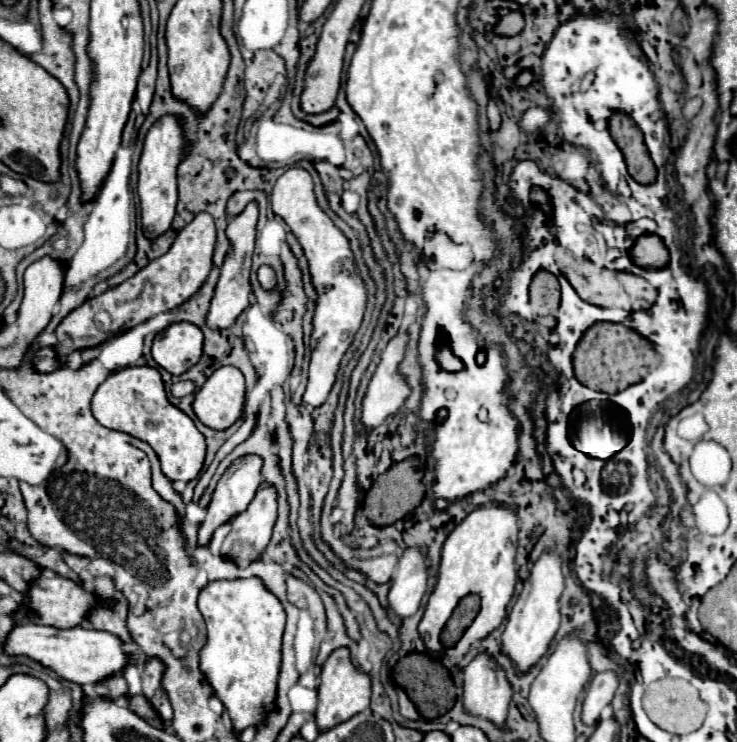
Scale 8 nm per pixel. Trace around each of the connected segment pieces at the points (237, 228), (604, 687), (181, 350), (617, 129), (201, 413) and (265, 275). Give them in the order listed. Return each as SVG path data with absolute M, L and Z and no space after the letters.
M251 200L245 210L227 226L227 238L231 242L229 254L225 258L225 264L221 268L221 276L215 288L215 296L211 300L211 308L207 314L207 324L211 328L229 328L235 324L237 316L249 306L249 268L251 268L251 254L255 246L255 232L257 232L257 218L259 218L259 206L255 200Z
M605 670L593 676L585 702L583 702L583 722L585 724L595 724L601 716L601 710L613 700L613 694L619 686L619 676L613 670Z
M175 322L165 328L163 338L161 334L155 336L151 354L159 366L179 376L199 362L203 354L203 332L191 322Z
M613 112L613 116L609 118L609 132L623 152L629 174L639 184L653 184L657 180L657 168L647 152L643 134L639 132L639 126L631 120L631 116L623 116L623 112Z
M235 366L215 370L203 388L195 392L193 410L197 418L213 428L225 430L239 420L245 404L245 378Z
M267 264L259 266L259 270L257 270L257 280L259 280L261 288L267 290L267 292L273 292L273 290L277 288L277 276L275 276L273 266L267 266Z

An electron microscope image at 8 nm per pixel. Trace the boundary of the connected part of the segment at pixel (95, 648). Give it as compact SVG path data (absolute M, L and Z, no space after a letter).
M23 624L17 626L5 644L7 654L25 654L43 666L55 670L61 678L77 682L77 684L99 684L111 676L125 672L131 666L127 660L127 652L121 648L123 642L109 632L87 630L83 626L75 626L69 630L45 626L45 624Z

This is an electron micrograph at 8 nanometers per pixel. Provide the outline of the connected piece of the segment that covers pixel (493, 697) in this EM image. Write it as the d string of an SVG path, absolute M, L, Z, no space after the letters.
M479 652L463 670L463 706L477 716L503 724L513 694L505 670L487 654Z

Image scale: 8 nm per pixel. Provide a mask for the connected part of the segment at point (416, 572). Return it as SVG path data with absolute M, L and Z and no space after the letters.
M405 548L389 590L389 606L399 618L413 616L419 610L427 582L427 556L423 556L423 548Z

